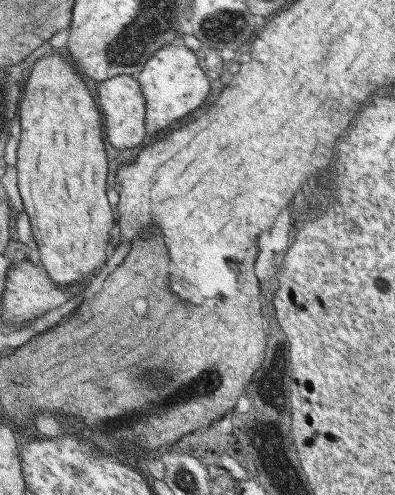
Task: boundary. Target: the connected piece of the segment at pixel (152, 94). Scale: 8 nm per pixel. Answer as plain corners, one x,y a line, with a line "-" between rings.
183,44
164,45
151,55
134,76
145,97
145,130
146,135
153,134
171,122
183,118
193,108
201,106
209,92
209,80
203,70
197,66
197,58

